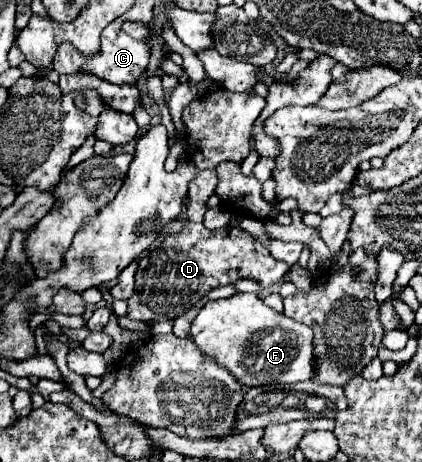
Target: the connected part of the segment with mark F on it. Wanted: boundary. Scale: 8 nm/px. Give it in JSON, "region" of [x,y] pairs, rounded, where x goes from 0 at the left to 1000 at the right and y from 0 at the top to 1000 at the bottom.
{"region":[[[562,636],[538,649],[491,654],[457,697],[453,732],[486,771],[528,788],[581,835],[694,831],[746,814],[742,714],[652,675],[609,636]]]}

